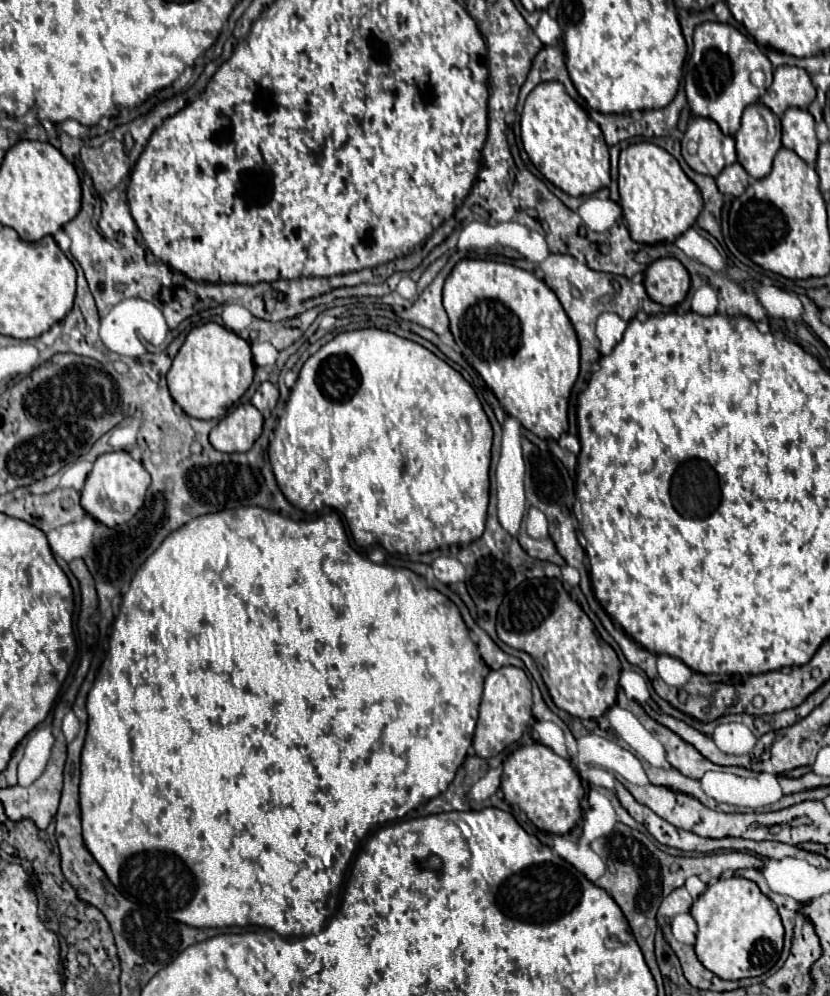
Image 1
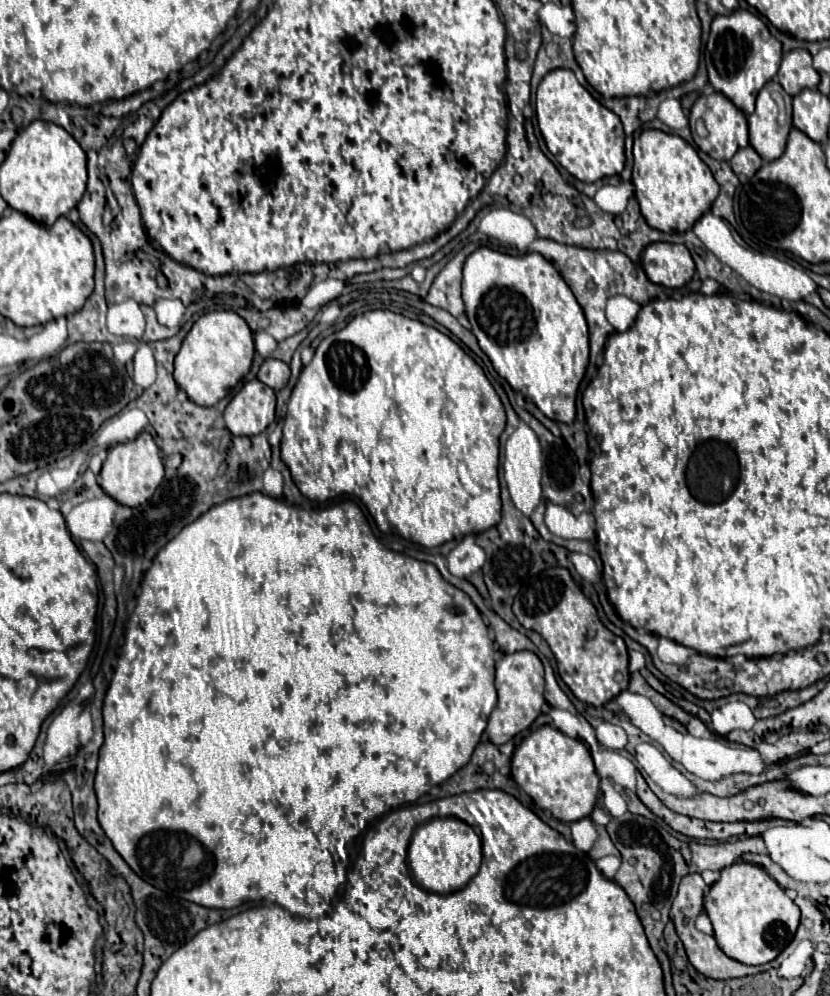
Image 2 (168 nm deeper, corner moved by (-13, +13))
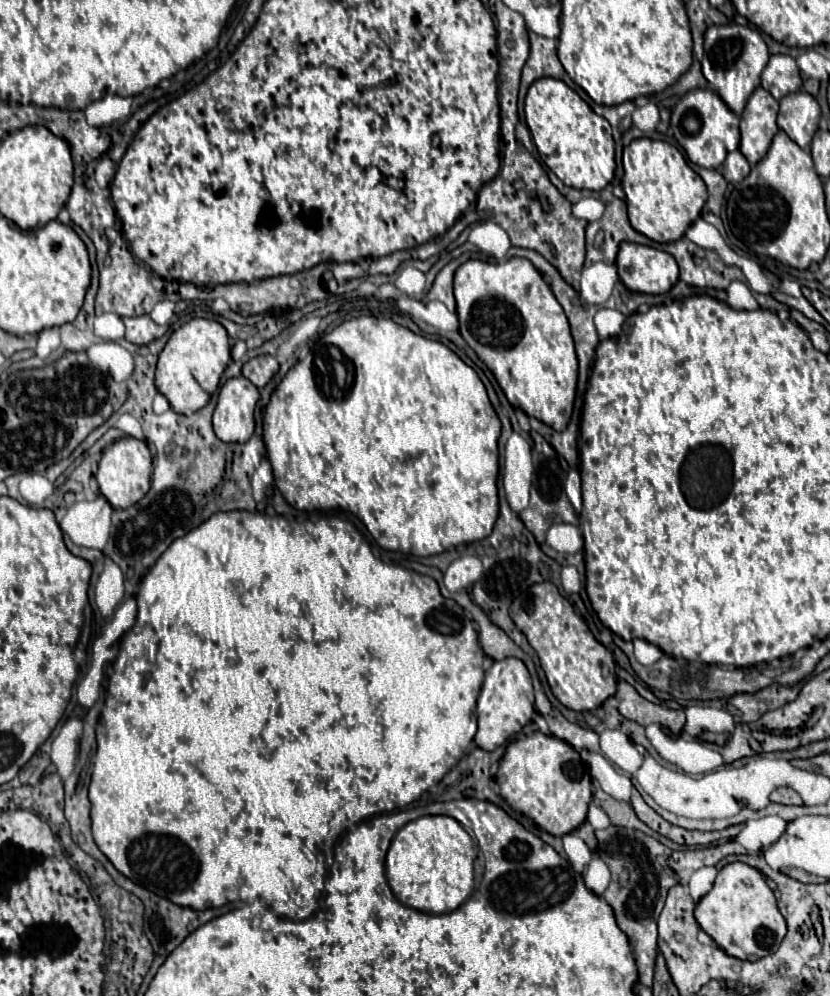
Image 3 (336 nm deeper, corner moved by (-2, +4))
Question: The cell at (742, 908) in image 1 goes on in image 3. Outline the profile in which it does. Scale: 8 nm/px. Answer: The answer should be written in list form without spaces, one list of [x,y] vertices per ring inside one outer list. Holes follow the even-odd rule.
[[[729,863],[719,871],[713,889],[697,903],[695,919],[725,955],[745,961],[775,953],[787,933],[787,921],[777,909],[775,893],[767,885],[765,875],[745,863]]]

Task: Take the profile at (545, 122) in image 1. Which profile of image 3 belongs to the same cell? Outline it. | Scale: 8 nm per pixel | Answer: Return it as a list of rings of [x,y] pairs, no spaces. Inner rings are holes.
[[[543,77],[525,97],[525,119],[541,161],[569,187],[601,191],[615,175],[615,147],[611,125],[561,79]]]

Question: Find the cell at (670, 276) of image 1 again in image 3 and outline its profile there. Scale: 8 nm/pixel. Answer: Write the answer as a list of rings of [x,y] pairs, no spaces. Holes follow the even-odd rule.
[[[623,243],[619,247],[615,265],[623,285],[637,293],[667,293],[679,279],[679,267],[675,265],[675,259],[669,253],[647,245]]]

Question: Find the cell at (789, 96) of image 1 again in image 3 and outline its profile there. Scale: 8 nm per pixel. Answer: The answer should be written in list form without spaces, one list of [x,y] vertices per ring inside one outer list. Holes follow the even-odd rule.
[[[771,55],[763,75],[761,87],[769,91],[777,101],[787,93],[799,91],[803,87],[799,67],[791,55]]]

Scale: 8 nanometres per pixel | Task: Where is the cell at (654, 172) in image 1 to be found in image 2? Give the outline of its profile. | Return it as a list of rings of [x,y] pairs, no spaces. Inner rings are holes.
[[[644,130],[633,143],[632,184],[642,216],[660,232],[686,232],[710,210],[718,196],[718,184],[698,152],[680,136],[662,130]]]

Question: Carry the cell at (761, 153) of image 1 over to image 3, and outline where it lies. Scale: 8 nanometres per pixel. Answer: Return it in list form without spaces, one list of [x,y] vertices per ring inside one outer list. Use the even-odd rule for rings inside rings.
[[[763,87],[755,89],[745,105],[745,111],[741,115],[739,151],[747,157],[751,165],[757,165],[767,155],[767,149],[775,133],[779,131],[775,123],[777,111],[779,103]]]

